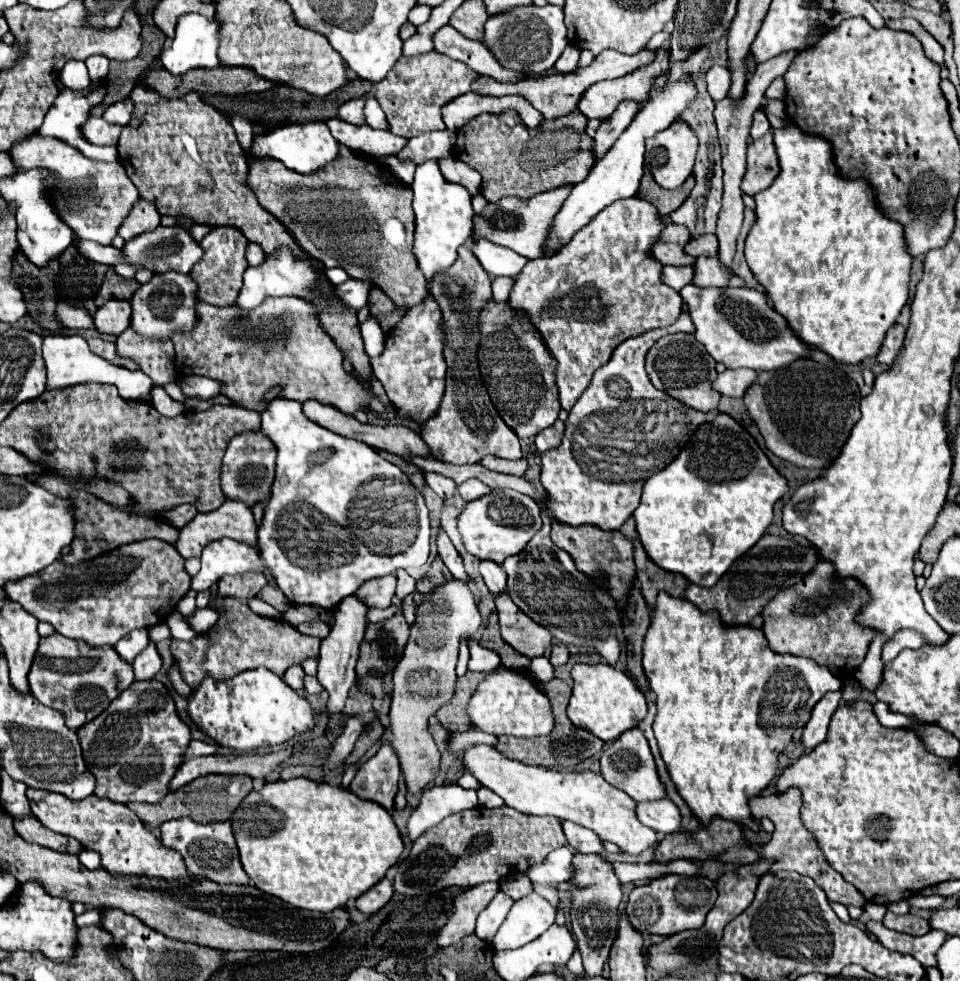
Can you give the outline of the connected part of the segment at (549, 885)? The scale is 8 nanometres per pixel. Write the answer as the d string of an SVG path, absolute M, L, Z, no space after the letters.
M562 846L550 852L542 862L534 864L528 870L528 878L534 884L534 892L546 898L554 908L558 908L558 888L556 886L562 882L570 882L578 872L572 860L574 860L572 850Z

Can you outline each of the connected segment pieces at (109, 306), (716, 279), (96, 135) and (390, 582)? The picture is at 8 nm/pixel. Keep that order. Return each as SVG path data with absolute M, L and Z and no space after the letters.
M112 298L94 314L94 326L102 334L118 336L130 326L130 314L132 314L132 308L128 300Z
M698 258L694 268L694 280L692 284L698 286L726 286L734 272L730 268L724 268L718 258Z
M90 116L86 120L86 124L80 128L82 136L90 144L98 144L98 146L116 146L120 130L122 130L122 126L108 124L104 118L96 118L96 116Z
M388 574L382 578L374 578L362 588L358 588L356 596L362 598L370 608L388 608L396 594L396 576Z

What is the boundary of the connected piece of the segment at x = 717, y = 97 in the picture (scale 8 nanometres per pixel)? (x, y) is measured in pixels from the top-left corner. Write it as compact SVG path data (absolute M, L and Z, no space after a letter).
M712 66L706 72L706 84L708 84L708 94L712 96L714 102L720 102L726 98L726 92L731 86L731 74L728 68L722 66Z

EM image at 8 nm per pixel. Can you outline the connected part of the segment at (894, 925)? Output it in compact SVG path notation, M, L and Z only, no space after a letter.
M886 912L884 916L884 926L896 932L906 932L912 936L922 936L926 932L930 932L930 924L926 920L922 920L920 916L914 914L906 914L906 916L896 916L892 912Z

